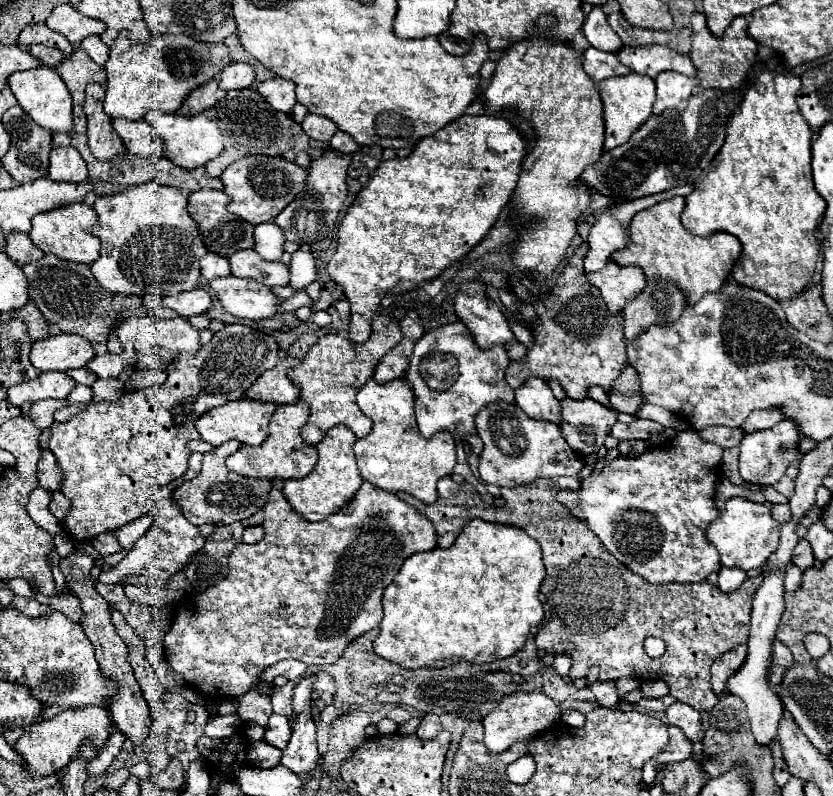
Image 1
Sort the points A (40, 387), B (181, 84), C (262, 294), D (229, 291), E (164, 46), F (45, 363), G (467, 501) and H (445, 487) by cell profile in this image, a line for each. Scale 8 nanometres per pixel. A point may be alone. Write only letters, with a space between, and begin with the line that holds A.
A
B E
C D
F
G H

